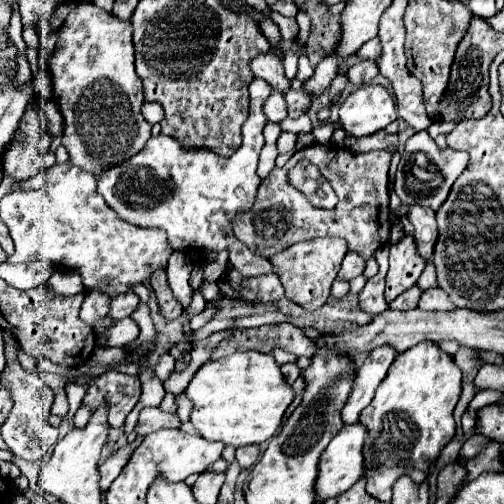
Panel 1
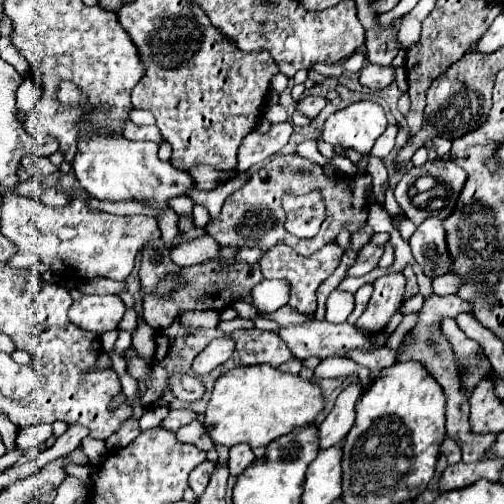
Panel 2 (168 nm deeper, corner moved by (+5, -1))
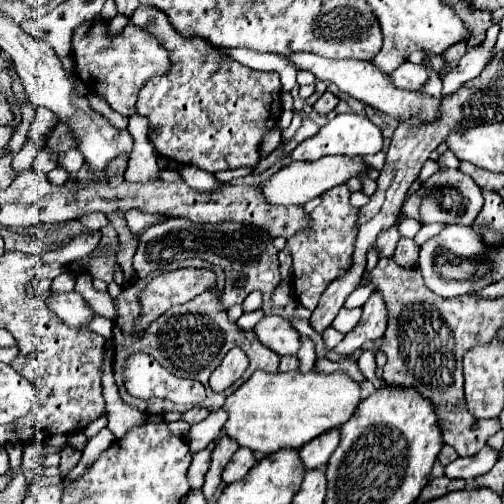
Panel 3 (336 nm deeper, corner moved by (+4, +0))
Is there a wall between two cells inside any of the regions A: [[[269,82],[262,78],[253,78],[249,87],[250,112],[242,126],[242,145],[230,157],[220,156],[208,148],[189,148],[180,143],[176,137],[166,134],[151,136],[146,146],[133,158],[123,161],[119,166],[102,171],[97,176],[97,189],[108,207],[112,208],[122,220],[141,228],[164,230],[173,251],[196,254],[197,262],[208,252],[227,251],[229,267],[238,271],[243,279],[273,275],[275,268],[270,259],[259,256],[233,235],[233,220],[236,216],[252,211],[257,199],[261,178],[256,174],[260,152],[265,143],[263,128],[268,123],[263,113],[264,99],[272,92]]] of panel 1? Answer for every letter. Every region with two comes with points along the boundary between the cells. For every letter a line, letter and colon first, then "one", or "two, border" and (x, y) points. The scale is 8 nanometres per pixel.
A: one

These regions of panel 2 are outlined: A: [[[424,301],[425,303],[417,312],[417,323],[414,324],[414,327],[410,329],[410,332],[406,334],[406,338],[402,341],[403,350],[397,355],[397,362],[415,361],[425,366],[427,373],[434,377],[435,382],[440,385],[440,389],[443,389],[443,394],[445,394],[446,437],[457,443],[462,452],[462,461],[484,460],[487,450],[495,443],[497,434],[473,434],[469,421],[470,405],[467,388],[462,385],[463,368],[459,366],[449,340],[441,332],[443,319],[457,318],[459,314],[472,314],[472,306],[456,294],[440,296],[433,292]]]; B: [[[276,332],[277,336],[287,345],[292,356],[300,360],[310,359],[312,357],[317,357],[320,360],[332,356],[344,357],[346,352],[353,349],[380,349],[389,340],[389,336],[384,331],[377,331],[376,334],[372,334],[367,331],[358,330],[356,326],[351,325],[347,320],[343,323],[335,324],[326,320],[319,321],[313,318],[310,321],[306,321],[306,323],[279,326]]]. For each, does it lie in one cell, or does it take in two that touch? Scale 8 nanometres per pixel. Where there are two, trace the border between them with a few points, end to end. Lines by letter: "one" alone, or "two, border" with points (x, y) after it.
A: one
B: one

